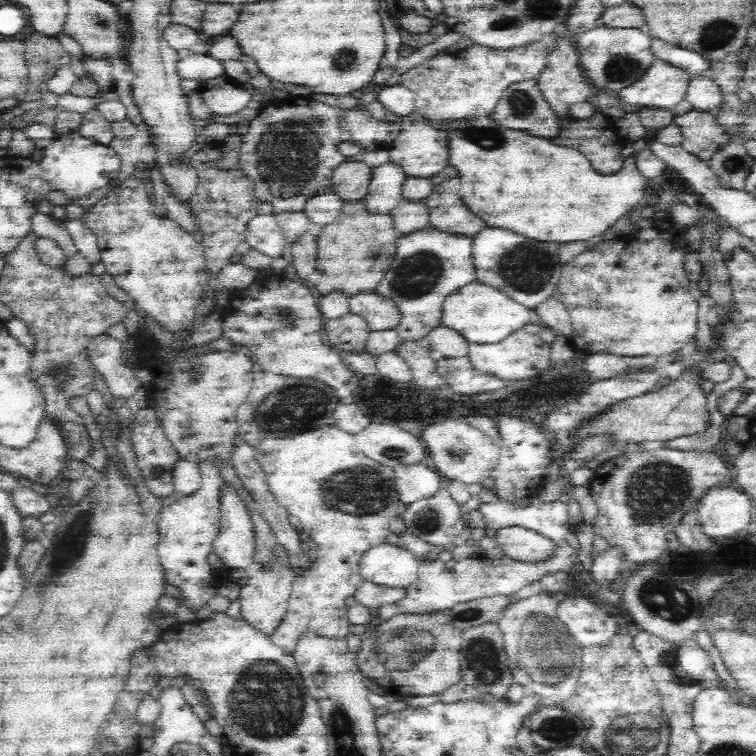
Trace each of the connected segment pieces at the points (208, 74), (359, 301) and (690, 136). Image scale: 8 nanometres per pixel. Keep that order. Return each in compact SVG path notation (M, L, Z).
M196 53L182 59L179 64L179 73L186 80L203 82L209 78L226 76L224 61L210 56L208 53Z
M360 292L349 300L349 312L362 316L372 331L392 330L400 322L400 311L390 299Z
M692 109L684 114L673 115L672 123L682 131L681 145L688 152L707 161L726 144L734 142L742 145L745 141L728 139L714 121L711 112Z

